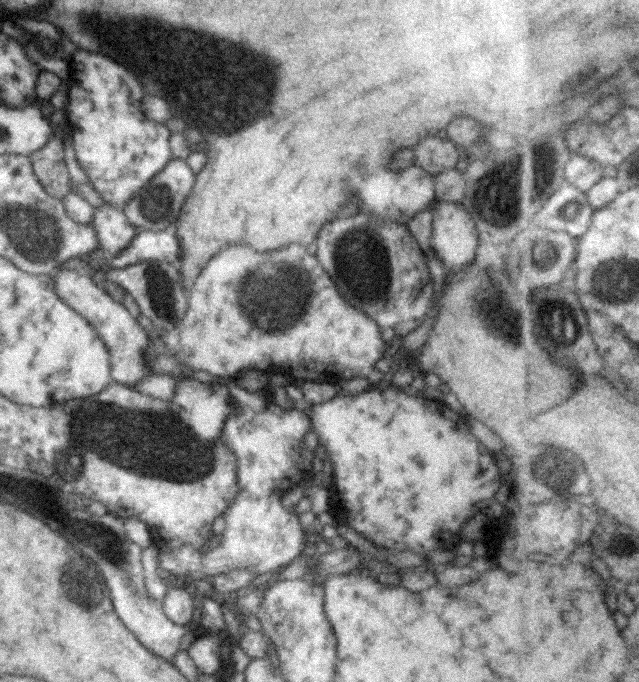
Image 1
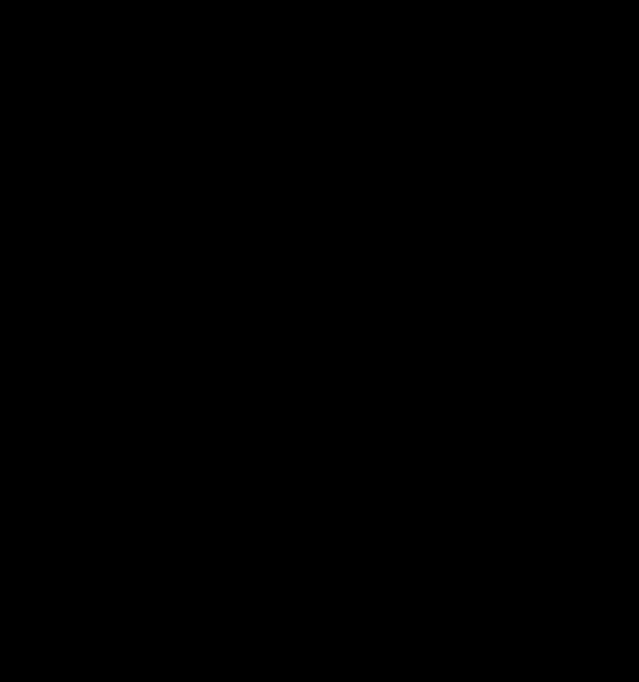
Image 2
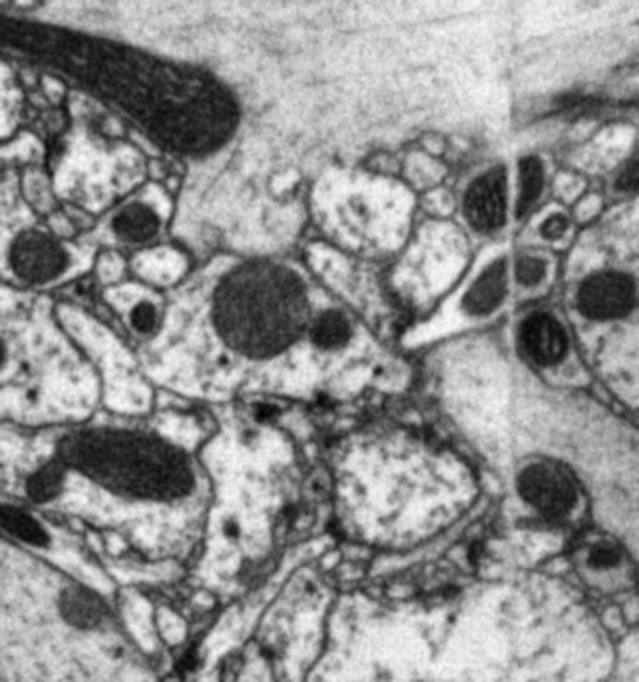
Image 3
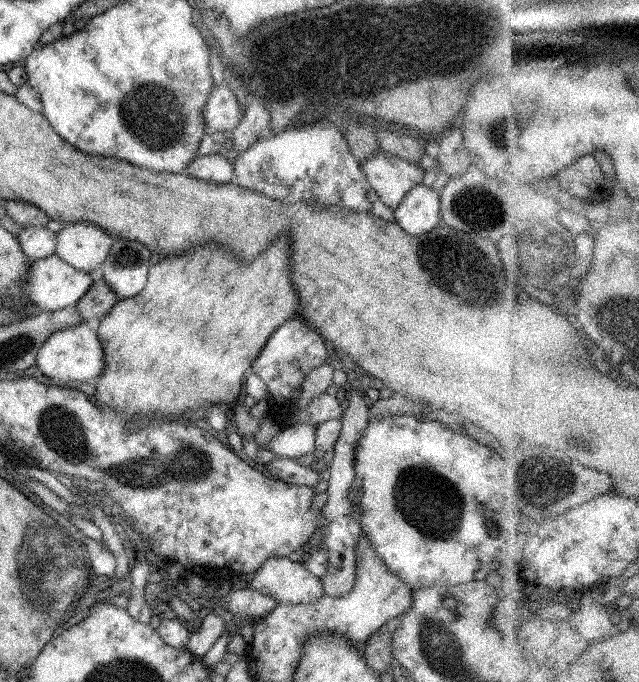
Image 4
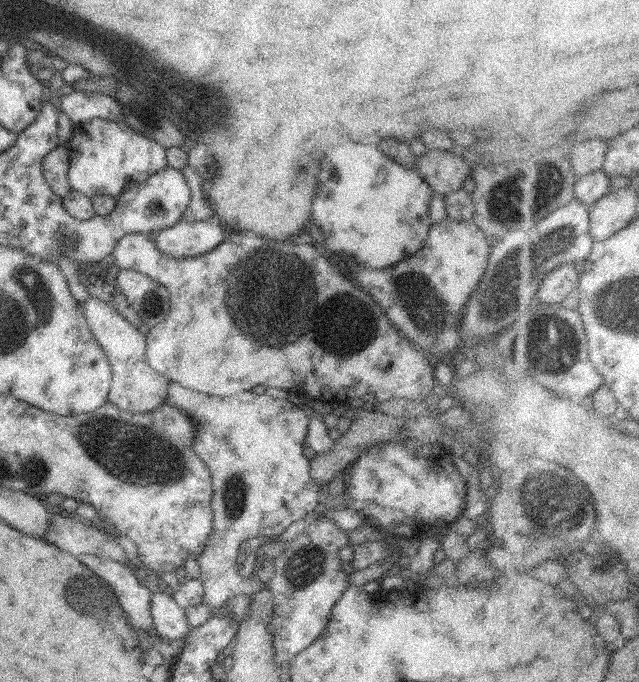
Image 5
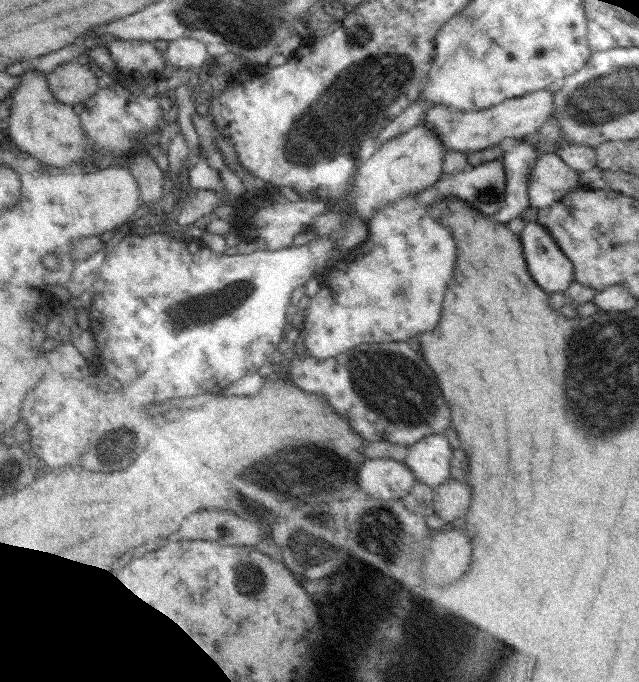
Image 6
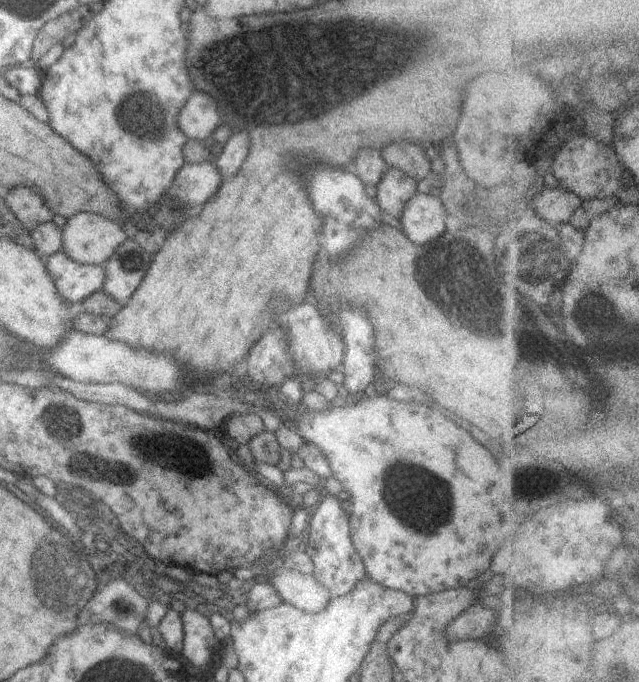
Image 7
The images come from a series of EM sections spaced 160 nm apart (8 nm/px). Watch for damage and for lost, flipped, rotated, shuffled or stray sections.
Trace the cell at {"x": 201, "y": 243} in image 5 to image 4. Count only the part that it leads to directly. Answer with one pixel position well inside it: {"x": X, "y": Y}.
{"x": 52, "y": 285}

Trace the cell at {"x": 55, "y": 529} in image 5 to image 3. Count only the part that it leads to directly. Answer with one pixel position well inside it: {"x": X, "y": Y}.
{"x": 256, "y": 476}

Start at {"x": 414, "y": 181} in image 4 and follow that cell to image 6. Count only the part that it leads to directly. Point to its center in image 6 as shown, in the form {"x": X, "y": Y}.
{"x": 428, "y": 459}

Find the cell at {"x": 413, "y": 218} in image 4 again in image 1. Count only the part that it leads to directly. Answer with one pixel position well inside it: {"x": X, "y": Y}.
{"x": 453, "y": 242}

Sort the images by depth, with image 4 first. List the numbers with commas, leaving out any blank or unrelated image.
4, 7, 6, 1, 3, 5

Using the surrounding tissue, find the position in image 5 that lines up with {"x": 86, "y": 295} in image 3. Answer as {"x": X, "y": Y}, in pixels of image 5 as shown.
{"x": 98, "y": 280}

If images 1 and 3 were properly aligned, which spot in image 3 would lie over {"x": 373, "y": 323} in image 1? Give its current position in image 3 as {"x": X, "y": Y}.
{"x": 359, "y": 340}

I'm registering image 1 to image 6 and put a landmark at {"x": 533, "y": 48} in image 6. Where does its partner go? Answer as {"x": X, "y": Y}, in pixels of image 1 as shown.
{"x": 1, "y": 307}

